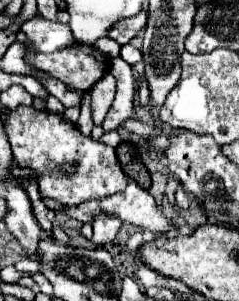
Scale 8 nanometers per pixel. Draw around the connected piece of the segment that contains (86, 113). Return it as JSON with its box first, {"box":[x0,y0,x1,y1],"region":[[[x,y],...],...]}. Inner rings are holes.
{"box":[77,92,94,136],"region":[[[84,92],[84,102],[81,104],[77,127],[84,136],[90,136],[90,132],[94,128],[94,123],[92,122],[91,96],[88,92]]]}

